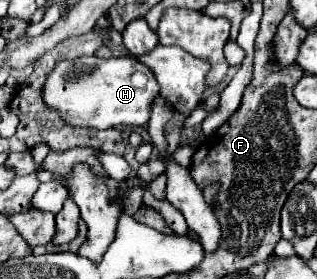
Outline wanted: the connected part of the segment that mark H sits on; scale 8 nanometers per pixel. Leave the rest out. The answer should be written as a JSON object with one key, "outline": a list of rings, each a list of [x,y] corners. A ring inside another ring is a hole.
{"outline":[[[77,57],[59,61],[53,71],[47,75],[43,83],[43,101],[49,109],[57,111],[59,117],[67,125],[75,127],[91,127],[91,129],[111,129],[121,125],[133,125],[141,127],[149,121],[151,101],[159,95],[159,83],[155,81],[155,75],[147,71],[145,65],[141,65],[137,59],[131,57]]]}

